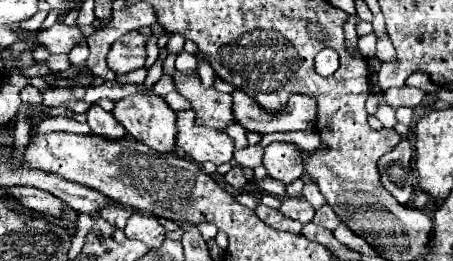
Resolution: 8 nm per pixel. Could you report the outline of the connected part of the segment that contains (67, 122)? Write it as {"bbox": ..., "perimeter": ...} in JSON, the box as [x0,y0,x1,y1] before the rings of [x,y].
{"bbox":[32,117,88,133],"perimeter":[[[48,117],[42,119],[36,127],[32,127],[34,133],[50,133],[50,131],[70,131],[70,133],[88,133],[88,123],[78,123],[72,117]]]}

